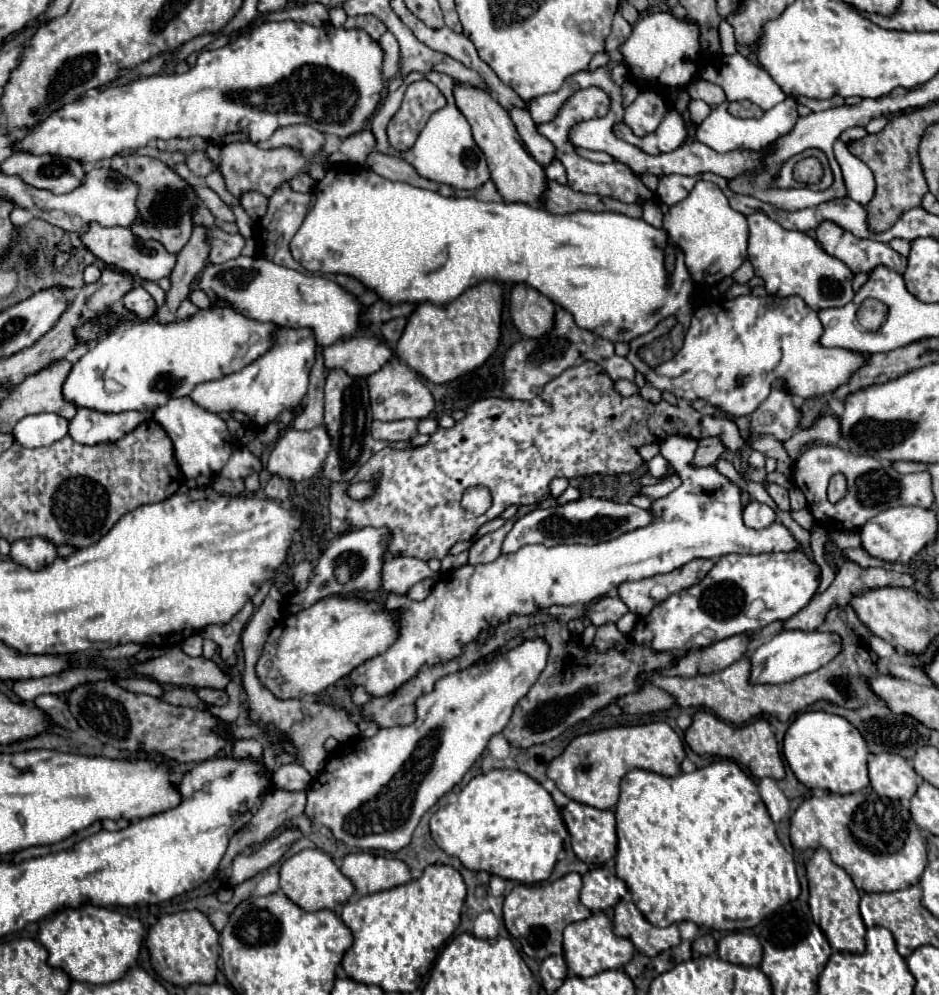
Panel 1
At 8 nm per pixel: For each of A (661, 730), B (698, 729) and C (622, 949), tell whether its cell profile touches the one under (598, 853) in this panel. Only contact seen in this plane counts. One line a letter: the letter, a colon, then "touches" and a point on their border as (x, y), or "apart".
A: touches (590, 806)
B: apart
C: apart

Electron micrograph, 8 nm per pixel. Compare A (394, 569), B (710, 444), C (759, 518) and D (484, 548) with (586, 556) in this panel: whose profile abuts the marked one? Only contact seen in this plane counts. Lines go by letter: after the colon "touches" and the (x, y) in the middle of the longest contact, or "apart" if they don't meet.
A: touches (397, 594)
B: touches (694, 457)
C: touches (753, 528)
D: touches (487, 562)

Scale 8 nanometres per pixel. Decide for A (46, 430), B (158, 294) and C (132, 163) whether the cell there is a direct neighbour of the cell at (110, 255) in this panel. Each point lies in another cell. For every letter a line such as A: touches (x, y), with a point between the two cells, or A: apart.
A: apart
B: touches (149, 280)
C: touches (151, 239)

